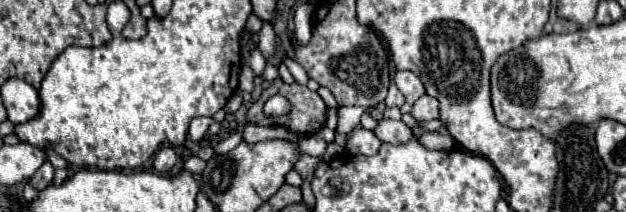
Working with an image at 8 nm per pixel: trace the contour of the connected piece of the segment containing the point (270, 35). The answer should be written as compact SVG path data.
M264 22L258 36L258 48L262 52L262 55L268 59L274 55L276 50L276 33L272 24Z

